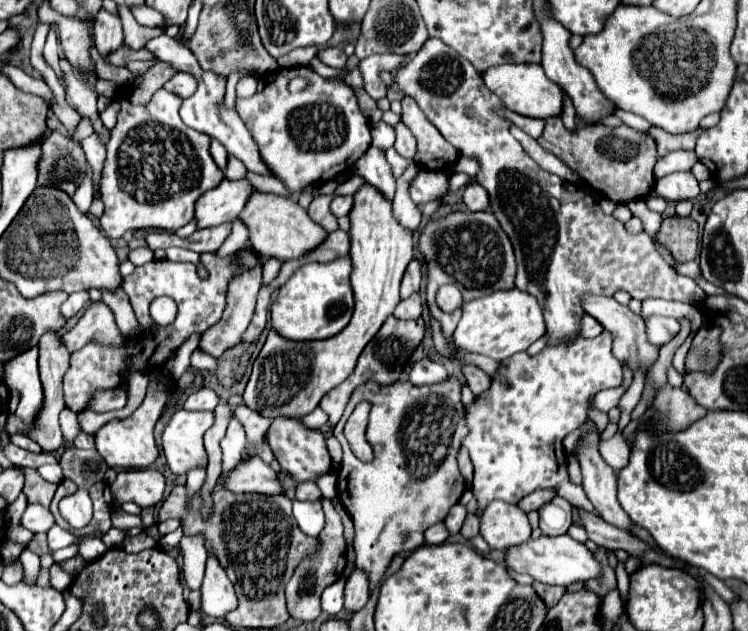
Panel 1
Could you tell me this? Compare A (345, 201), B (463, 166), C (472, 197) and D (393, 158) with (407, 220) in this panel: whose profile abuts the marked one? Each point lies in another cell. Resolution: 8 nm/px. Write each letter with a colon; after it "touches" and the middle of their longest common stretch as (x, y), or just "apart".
A: apart
B: apart
C: apart
D: touches (404, 170)

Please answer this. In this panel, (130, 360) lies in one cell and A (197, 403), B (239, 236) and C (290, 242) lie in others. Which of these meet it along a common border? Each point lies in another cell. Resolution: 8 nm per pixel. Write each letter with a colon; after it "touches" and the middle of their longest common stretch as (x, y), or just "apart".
A: apart
B: touches (231, 253)
C: touches (255, 251)

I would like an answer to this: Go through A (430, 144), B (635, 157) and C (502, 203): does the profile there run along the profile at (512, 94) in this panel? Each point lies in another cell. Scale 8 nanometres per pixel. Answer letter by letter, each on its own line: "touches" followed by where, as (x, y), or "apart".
A: apart
B: touches (552, 116)
C: touches (491, 91)

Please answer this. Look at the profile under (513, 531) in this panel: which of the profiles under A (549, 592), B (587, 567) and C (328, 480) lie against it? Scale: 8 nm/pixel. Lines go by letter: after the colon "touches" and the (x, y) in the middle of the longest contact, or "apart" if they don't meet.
A: apart
B: touches (517, 545)
C: apart

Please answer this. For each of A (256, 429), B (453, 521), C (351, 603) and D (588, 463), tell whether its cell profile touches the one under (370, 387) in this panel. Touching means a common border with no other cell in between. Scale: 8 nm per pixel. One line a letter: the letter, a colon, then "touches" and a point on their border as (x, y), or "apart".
A: apart
B: touches (449, 511)
C: touches (367, 572)
D: apart

